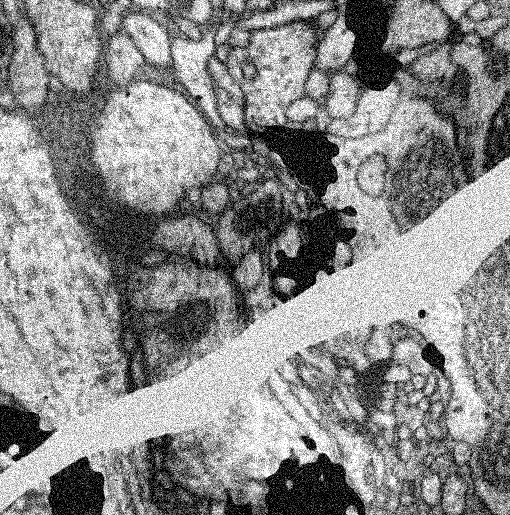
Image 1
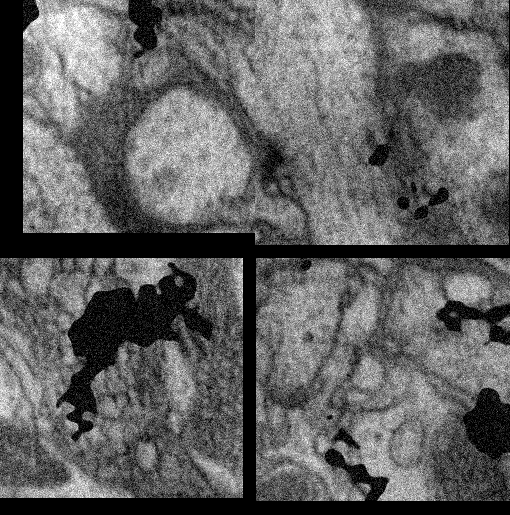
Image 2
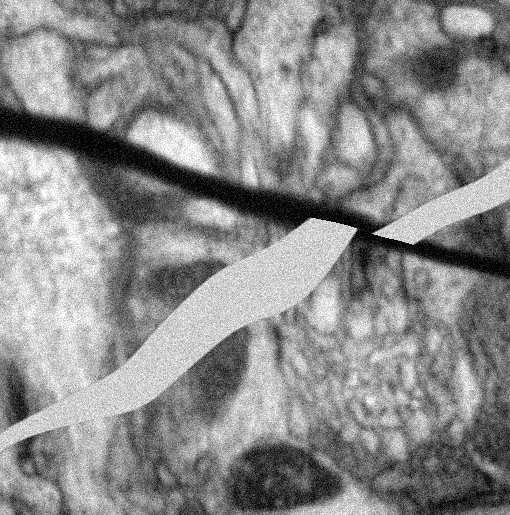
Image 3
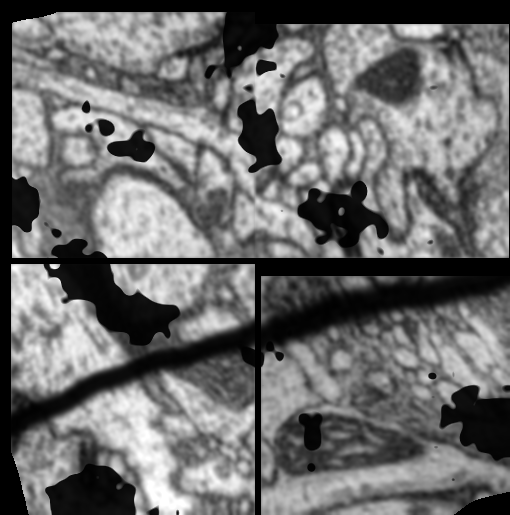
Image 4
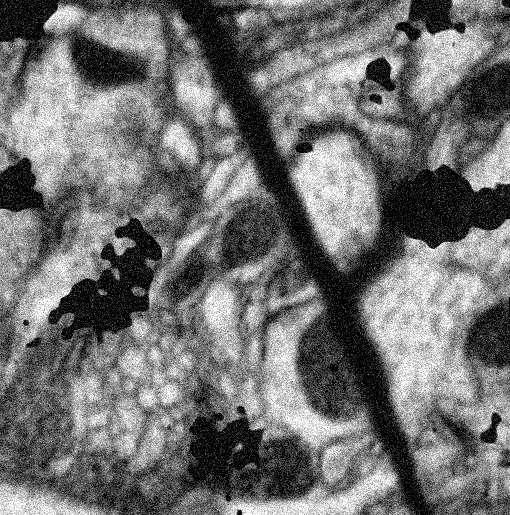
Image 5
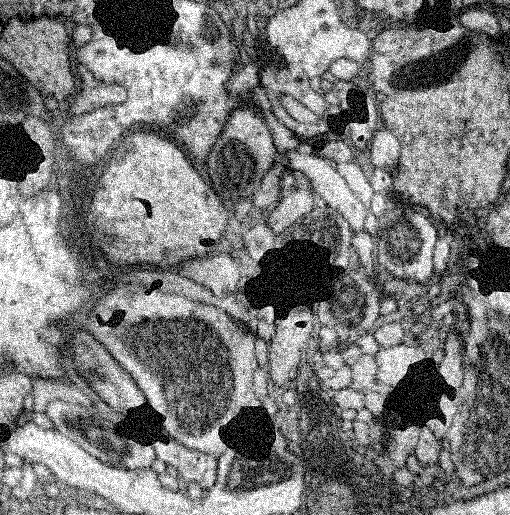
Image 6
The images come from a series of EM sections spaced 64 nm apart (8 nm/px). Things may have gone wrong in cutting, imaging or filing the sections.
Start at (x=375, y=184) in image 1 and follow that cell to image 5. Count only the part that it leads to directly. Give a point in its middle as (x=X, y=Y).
(x=81, y=98)

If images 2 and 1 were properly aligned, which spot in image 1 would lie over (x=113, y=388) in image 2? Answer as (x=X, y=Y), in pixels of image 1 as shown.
(x=402, y=431)

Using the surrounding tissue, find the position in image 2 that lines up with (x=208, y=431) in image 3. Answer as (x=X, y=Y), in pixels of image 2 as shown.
(x=451, y=149)

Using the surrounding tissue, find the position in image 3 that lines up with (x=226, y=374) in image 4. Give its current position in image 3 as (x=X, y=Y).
(x=213, y=371)

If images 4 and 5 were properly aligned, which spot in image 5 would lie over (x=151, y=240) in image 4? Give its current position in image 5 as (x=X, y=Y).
(x=324, y=186)

